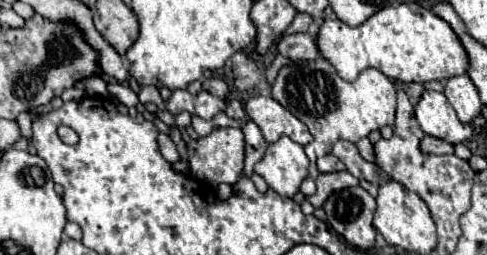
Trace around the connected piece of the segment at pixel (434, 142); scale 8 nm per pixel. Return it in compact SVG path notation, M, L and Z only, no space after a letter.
M424 135L422 143L420 143L420 151L422 153L430 153L430 155L444 155L444 153L452 153L454 151L454 145L448 143L448 141L442 141L442 139Z

